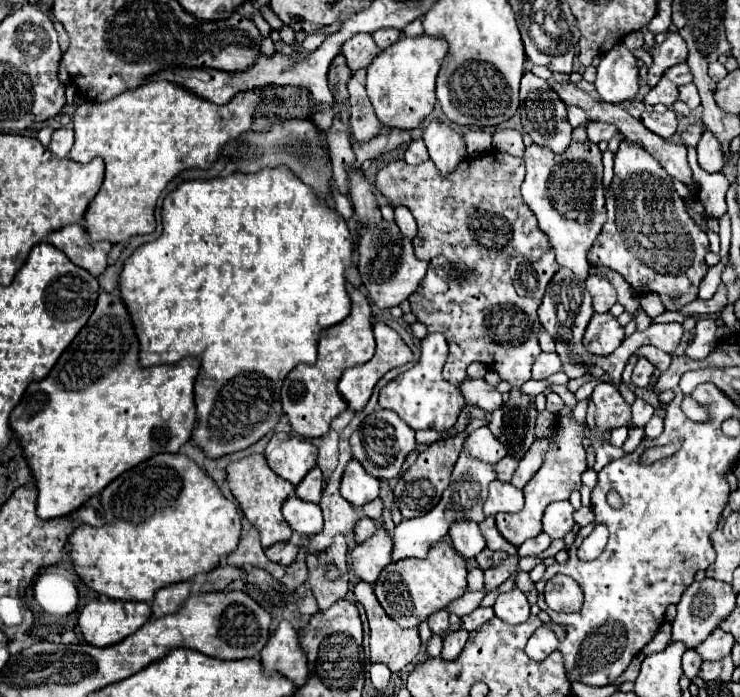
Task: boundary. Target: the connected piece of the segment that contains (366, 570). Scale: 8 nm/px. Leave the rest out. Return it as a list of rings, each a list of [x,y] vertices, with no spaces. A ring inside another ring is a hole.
[[[376,521],[378,531],[366,539],[366,543],[360,543],[352,551],[352,571],[368,583],[374,583],[380,575],[380,571],[392,563],[390,551],[392,551],[392,539],[388,531],[382,527],[380,521]]]

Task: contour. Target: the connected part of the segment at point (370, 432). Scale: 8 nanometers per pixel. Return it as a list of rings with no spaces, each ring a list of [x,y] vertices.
[[[376,409],[352,433],[350,445],[352,445],[354,459],[362,463],[366,473],[378,479],[394,479],[394,477],[400,477],[402,463],[408,457],[408,453],[414,451],[416,441],[414,441],[414,431],[396,413],[388,409]]]

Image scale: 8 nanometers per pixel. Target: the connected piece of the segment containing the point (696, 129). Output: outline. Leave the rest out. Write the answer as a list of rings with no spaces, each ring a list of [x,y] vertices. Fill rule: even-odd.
[[[696,123],[696,125],[690,125],[684,133],[682,133],[682,141],[684,141],[684,145],[692,145],[692,147],[696,147],[698,145],[698,141],[700,141],[700,137],[702,137],[702,133],[704,133],[704,125],[700,125],[700,123]]]

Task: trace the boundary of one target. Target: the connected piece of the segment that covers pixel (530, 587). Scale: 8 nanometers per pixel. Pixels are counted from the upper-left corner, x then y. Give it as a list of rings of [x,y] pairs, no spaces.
[[[520,571],[518,575],[516,575],[516,581],[514,581],[514,585],[528,597],[528,601],[534,605],[536,603],[536,597],[538,597],[538,593],[536,593],[536,587],[534,587],[534,583],[530,581],[530,577],[528,577],[528,573],[526,571]]]

